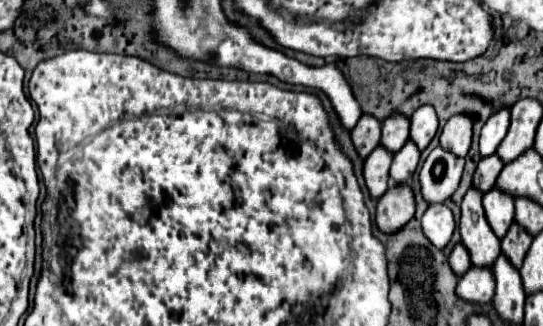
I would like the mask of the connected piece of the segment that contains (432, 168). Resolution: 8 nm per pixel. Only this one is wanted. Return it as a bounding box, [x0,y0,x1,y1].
[420,146,464,204]

